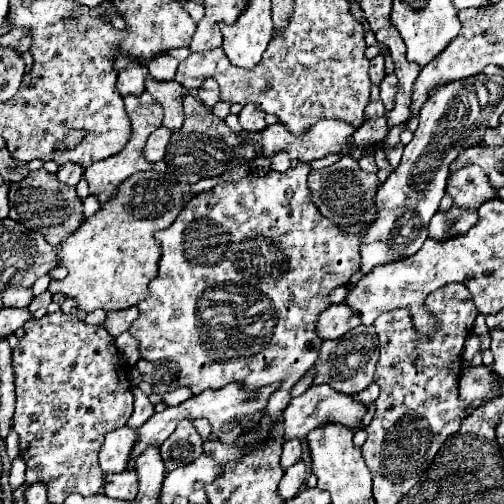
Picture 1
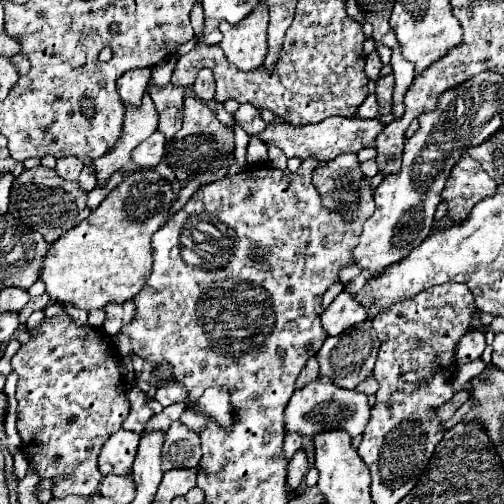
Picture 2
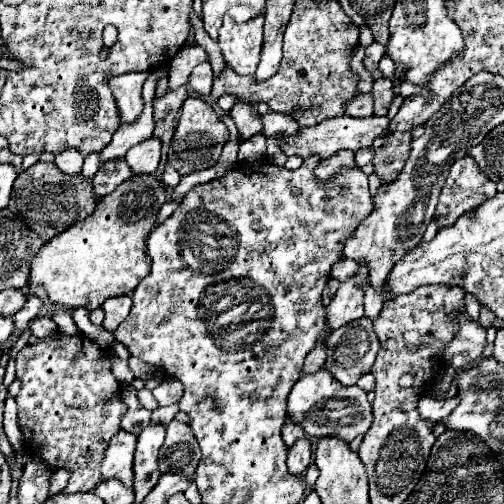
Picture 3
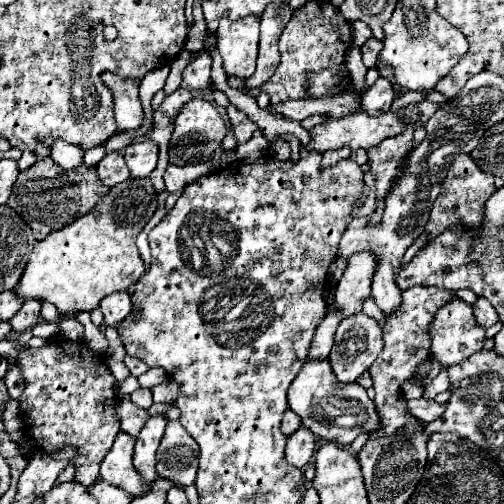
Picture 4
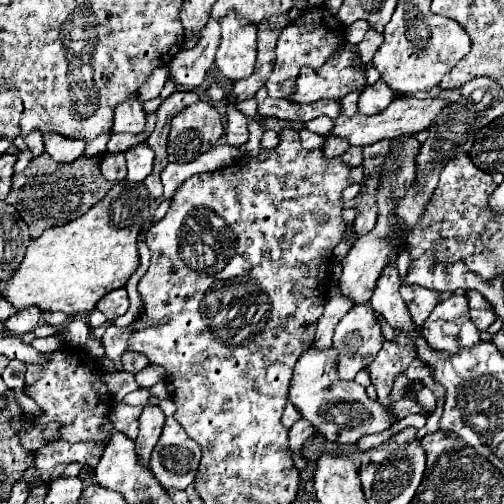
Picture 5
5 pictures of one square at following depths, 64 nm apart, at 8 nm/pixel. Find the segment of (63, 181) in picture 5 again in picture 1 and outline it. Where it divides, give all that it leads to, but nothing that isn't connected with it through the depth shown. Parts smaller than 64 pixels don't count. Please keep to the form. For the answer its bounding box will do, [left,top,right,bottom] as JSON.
[10,168,82,246]

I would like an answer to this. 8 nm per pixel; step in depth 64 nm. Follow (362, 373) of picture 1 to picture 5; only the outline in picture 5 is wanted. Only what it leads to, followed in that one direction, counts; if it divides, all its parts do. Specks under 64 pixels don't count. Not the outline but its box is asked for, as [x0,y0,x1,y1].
[334,302,384,380]

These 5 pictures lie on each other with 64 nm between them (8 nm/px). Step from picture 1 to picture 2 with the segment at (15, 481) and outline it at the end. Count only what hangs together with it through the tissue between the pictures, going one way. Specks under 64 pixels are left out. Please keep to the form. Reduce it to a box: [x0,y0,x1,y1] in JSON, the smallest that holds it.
[14,452,28,480]

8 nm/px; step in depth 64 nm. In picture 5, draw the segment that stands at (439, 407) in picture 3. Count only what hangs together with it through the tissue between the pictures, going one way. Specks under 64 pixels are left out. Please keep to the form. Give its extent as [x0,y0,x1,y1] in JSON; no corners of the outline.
[288,348,432,444]

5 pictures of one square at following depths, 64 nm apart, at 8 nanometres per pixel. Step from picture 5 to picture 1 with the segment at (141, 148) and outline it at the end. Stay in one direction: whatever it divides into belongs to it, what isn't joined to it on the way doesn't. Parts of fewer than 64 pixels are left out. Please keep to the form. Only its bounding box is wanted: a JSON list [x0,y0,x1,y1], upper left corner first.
[144,126,172,162]

